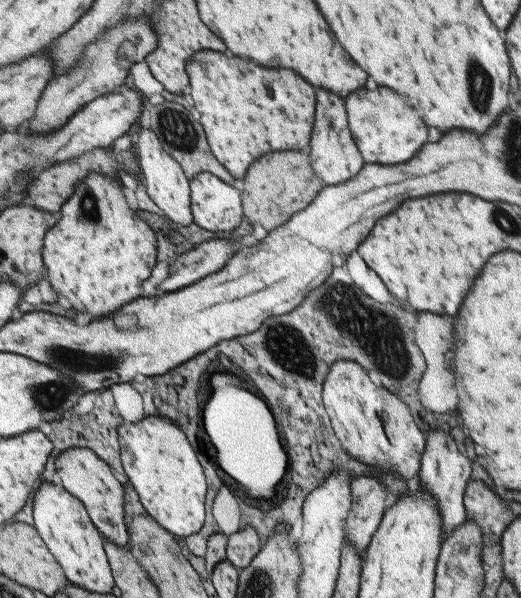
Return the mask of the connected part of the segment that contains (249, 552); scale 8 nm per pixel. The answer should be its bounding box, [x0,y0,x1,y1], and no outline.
[225,526,261,567]

